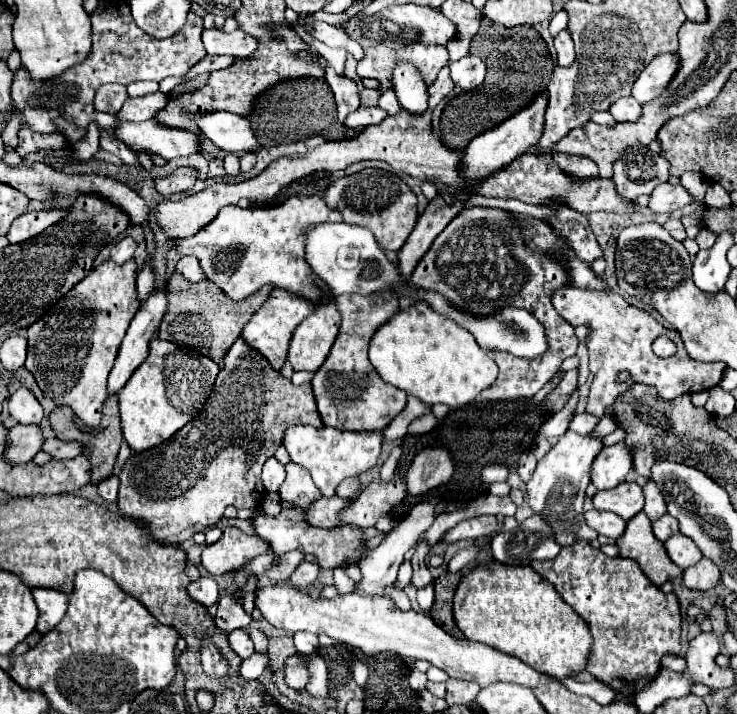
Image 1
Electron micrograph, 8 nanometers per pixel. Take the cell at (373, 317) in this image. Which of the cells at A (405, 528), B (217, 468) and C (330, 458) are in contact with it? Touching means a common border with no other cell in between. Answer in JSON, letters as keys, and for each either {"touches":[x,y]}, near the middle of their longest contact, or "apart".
{"A":"apart","B":{"touches":[315,404]},"C":{"touches":[351,430]}}

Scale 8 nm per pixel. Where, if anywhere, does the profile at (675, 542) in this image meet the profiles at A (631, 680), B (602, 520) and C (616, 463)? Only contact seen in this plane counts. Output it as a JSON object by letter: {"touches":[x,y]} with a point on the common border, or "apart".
{"A":"apart","B":"apart","C":"apart"}

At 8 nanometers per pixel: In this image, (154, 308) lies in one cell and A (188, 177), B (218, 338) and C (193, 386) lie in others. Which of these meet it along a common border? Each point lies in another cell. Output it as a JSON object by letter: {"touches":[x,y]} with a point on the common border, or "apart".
{"A":"apart","B":{"touches":[164,310]},"C":{"touches":[137,366]}}

